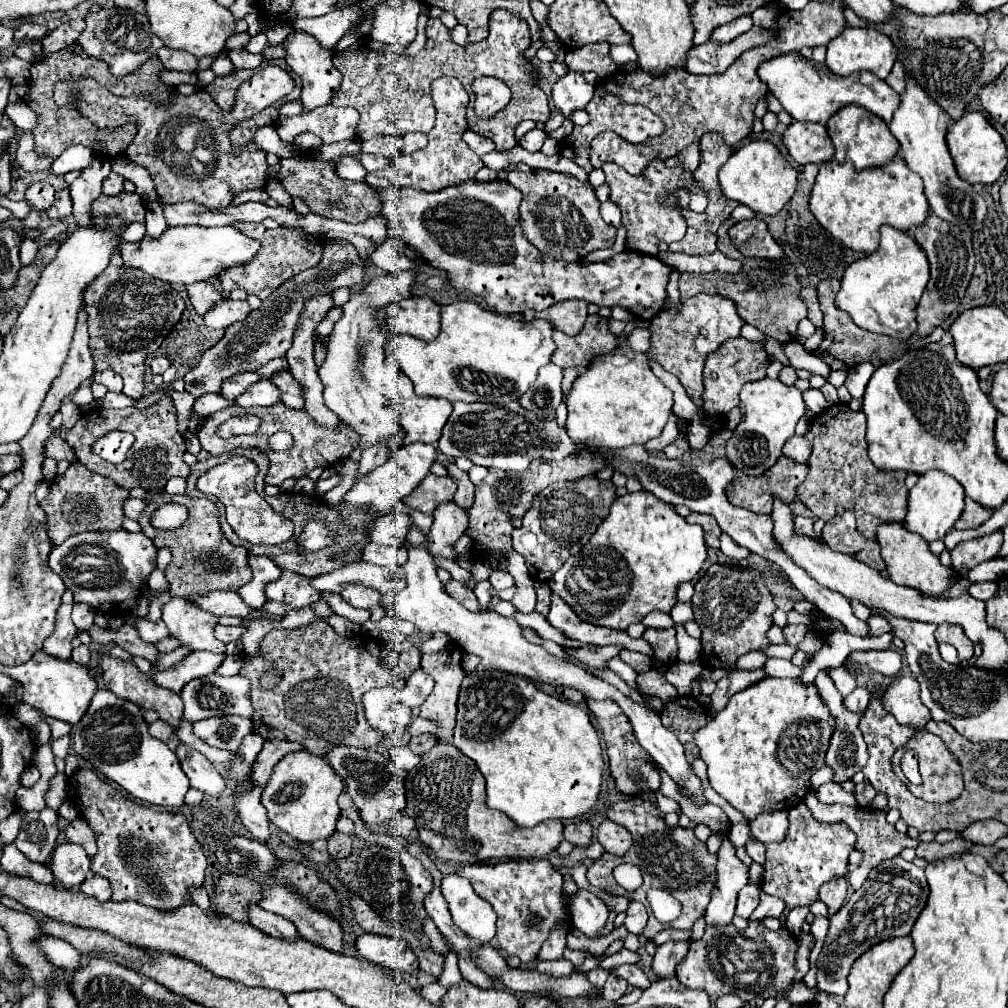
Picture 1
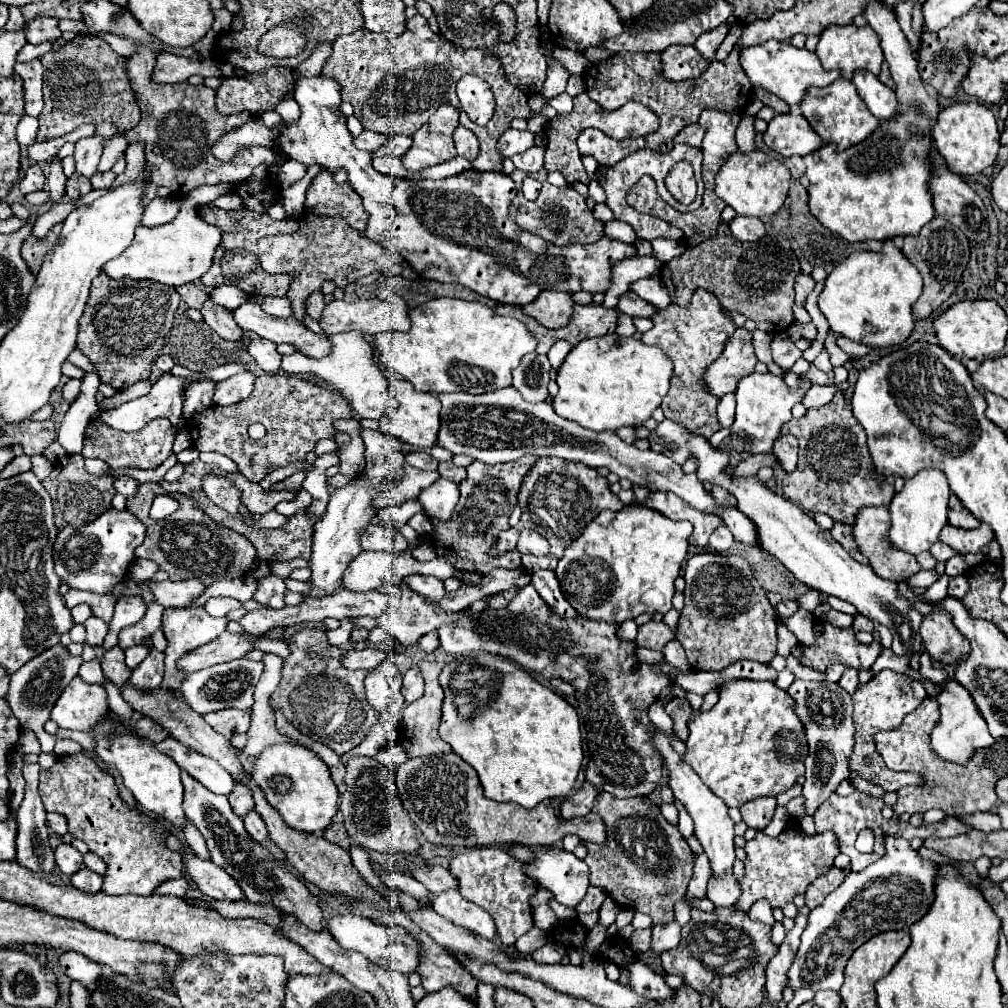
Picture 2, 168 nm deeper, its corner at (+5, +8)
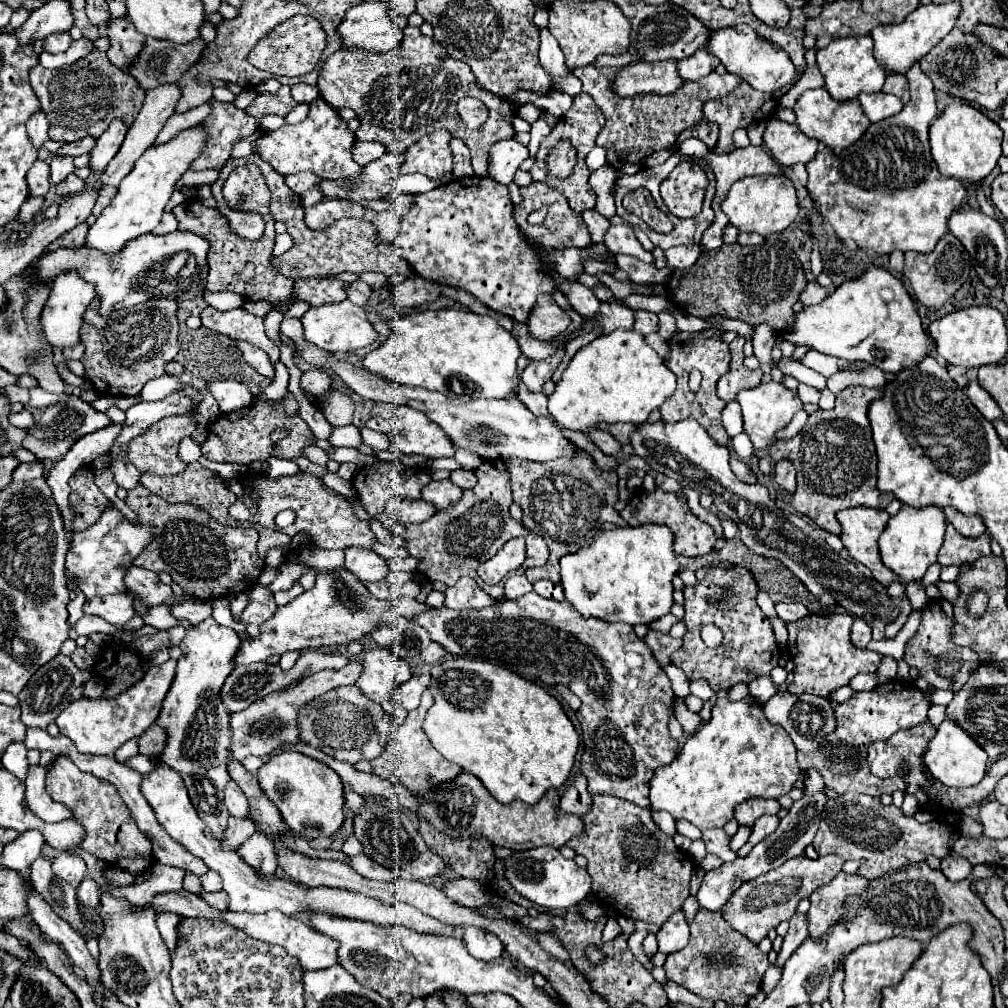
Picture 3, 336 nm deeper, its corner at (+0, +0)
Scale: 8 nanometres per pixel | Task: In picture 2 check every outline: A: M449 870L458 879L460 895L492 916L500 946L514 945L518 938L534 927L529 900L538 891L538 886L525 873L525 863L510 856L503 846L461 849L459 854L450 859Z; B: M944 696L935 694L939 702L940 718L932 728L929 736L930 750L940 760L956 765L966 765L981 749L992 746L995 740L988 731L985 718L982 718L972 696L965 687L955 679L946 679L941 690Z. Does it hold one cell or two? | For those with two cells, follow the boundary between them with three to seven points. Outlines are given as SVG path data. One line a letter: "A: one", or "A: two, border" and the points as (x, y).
A: one
B: one

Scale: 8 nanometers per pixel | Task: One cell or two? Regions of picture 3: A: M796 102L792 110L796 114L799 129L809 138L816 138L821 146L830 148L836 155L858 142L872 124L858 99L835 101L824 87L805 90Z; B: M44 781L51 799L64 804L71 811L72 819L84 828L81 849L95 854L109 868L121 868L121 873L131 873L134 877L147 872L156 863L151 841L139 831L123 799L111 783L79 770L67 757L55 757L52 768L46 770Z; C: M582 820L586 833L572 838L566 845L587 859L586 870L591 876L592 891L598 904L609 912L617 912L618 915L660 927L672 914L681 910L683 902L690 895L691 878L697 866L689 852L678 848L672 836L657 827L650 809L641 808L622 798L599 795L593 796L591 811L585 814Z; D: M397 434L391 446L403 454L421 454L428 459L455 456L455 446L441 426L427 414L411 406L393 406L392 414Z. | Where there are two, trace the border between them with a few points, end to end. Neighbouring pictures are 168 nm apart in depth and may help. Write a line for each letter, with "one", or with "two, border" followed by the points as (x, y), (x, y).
A: one
B: one
C: one
D: one

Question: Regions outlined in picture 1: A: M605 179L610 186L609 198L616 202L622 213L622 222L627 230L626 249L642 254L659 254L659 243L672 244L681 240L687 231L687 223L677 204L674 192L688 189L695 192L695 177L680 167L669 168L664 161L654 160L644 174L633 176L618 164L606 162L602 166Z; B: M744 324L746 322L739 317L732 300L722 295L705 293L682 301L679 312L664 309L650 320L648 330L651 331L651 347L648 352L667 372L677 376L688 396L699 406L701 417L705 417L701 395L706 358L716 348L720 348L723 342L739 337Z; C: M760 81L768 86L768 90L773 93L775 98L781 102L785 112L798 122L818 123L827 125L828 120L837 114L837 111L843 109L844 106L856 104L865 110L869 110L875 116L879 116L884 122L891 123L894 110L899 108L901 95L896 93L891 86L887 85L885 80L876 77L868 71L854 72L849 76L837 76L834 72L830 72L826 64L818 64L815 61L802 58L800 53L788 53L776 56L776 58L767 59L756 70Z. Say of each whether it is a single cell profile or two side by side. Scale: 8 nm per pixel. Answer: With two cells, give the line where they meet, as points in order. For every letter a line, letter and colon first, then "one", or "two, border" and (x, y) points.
A: one
B: one
C: one

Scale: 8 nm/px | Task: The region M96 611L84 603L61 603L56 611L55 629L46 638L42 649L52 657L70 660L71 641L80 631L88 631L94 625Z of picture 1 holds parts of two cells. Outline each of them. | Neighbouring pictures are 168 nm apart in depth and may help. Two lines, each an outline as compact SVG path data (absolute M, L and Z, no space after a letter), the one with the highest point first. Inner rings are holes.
M61 603L56 611L55 629L46 638L42 649L52 657L70 660L71 641L78 636L78 628L72 622L72 605Z
M84 603L72 604L72 622L78 631L88 631L94 625L96 611Z

